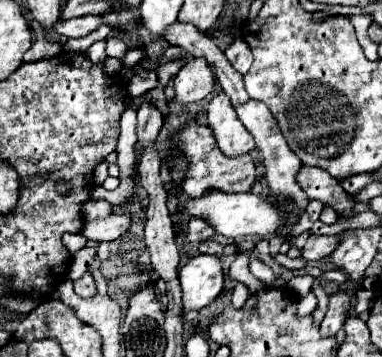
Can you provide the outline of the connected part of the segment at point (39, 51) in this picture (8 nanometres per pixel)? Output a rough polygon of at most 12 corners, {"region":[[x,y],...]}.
{"region":[[30,23],[36,36],[23,61],[41,61],[61,51],[59,43],[45,41],[40,23]]}

